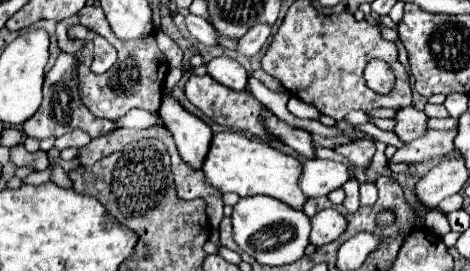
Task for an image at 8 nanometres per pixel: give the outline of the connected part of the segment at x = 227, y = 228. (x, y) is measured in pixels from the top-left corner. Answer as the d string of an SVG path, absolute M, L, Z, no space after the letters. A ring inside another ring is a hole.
M225 206L225 218L219 226L219 232L221 232L221 244L229 250L235 250L237 252L237 244L233 242L233 230L231 230L231 208Z

